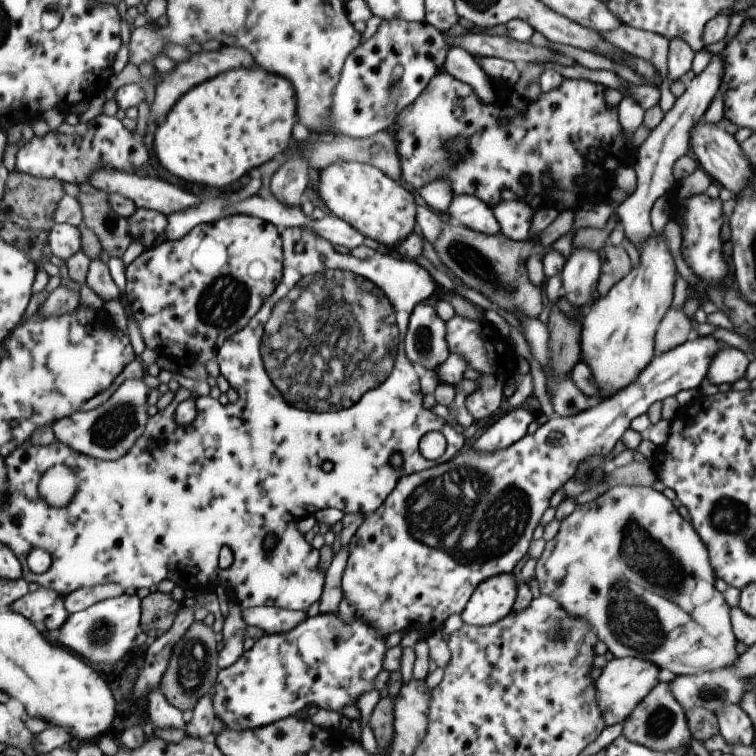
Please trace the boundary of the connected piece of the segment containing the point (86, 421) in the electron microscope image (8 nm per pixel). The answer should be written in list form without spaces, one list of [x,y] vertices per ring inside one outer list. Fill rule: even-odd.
[[[125,379],[115,388],[115,391],[103,402],[92,410],[86,412],[75,411],[69,416],[59,418],[50,426],[54,440],[61,442],[75,452],[87,456],[113,461],[121,456],[135,444],[141,436],[145,420],[147,420],[146,396],[148,388],[140,379]]]

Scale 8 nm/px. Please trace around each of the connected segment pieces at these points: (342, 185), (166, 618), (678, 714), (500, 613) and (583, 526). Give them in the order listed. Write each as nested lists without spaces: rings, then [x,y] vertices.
[[[334,162],[325,165],[323,170],[318,171],[319,184],[317,184],[317,194],[323,200],[331,215],[343,220],[352,226],[363,238],[371,238],[377,244],[398,245],[412,233],[415,226],[415,203],[413,196],[398,183],[398,181],[385,176],[377,168],[368,164],[353,162]]]
[[[149,593],[140,600],[139,632],[146,634],[149,640],[165,634],[181,608],[169,593]]]
[[[668,682],[658,683],[645,695],[645,698],[633,708],[628,717],[622,721],[621,736],[633,744],[644,746],[653,752],[669,752],[686,748],[690,736],[685,720],[684,710],[677,704],[677,700],[669,694]]]
[[[515,572],[503,573],[480,582],[461,611],[463,623],[489,626],[512,611],[517,596]]]
[[[639,485],[612,486],[591,502],[576,504],[573,512],[560,520],[555,536],[545,542],[544,549],[535,562],[534,577],[538,583],[540,594],[551,596],[565,610],[565,614],[585,620],[589,624],[589,628],[592,628],[595,632],[597,640],[605,644],[606,650],[612,654],[613,658],[639,658],[639,660],[651,662],[657,668],[669,670],[674,676],[698,675],[719,670],[723,666],[733,666],[733,662],[737,660],[738,654],[735,650],[737,640],[731,630],[730,608],[727,606],[723,595],[713,585],[716,577],[713,574],[712,566],[709,564],[705,545],[697,536],[695,529],[689,526],[677,513],[677,509],[675,510],[671,505],[671,501],[651,487]]]

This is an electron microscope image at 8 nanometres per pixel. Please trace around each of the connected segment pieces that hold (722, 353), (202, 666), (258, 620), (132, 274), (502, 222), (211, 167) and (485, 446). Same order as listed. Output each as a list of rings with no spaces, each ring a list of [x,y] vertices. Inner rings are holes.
[[[727,344],[709,362],[709,370],[705,378],[713,386],[723,386],[730,384],[733,386],[737,380],[743,380],[743,373],[751,357],[737,348],[730,347]]]
[[[202,621],[192,622],[187,628],[187,632],[175,642],[158,686],[161,696],[165,698],[165,702],[169,706],[173,706],[179,712],[191,710],[201,696],[211,692],[218,671],[215,664],[218,651],[215,646],[217,646],[217,642],[213,630],[211,630],[211,627],[205,626]],[[193,644],[201,646],[201,658],[195,658],[199,661],[192,661],[187,657]]]
[[[256,606],[240,611],[243,622],[249,626],[257,626],[268,634],[283,634],[293,630],[301,620],[307,618],[305,611],[281,610],[274,606]]]
[[[231,214],[213,222],[201,223],[194,226],[181,238],[177,240],[166,240],[142,251],[126,268],[125,275],[125,300],[129,304],[131,316],[141,333],[141,338],[145,349],[153,350],[157,355],[171,357],[182,365],[195,362],[205,364],[207,360],[215,358],[218,348],[222,345],[226,338],[241,330],[249,319],[257,312],[257,309],[263,304],[263,301],[275,290],[277,283],[281,278],[282,271],[282,242],[280,234],[269,222],[263,222],[261,218],[255,216],[247,216],[247,214]]]
[[[523,200],[497,202],[492,208],[499,230],[513,241],[529,240],[529,225],[533,210]]]
[[[256,65],[225,71],[193,86],[177,99],[163,124],[153,132],[153,152],[159,166],[171,176],[187,184],[225,188],[247,174],[247,170],[265,164],[287,149],[295,114],[295,92],[287,78],[267,74],[267,70]]]
[[[514,407],[513,410],[503,414],[495,420],[479,438],[473,442],[472,448],[475,452],[495,452],[511,446],[517,442],[525,433],[529,422],[534,420],[536,415],[523,408]]]

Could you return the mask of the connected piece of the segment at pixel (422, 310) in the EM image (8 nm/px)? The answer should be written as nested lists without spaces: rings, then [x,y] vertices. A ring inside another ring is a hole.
[[[416,304],[409,315],[403,340],[405,358],[422,373],[433,370],[449,356],[445,326],[429,304]]]

